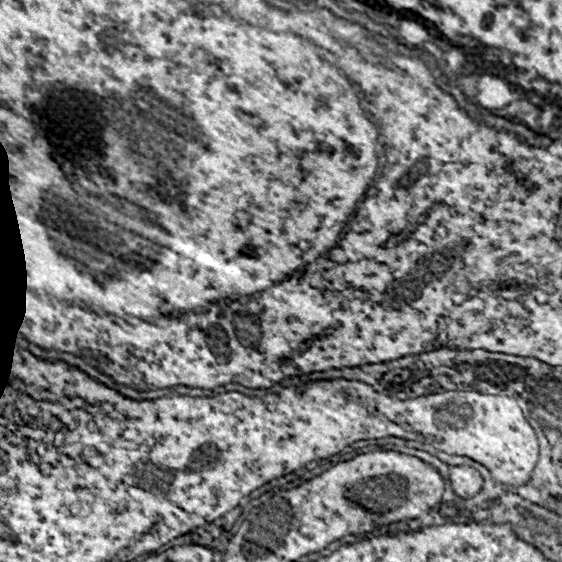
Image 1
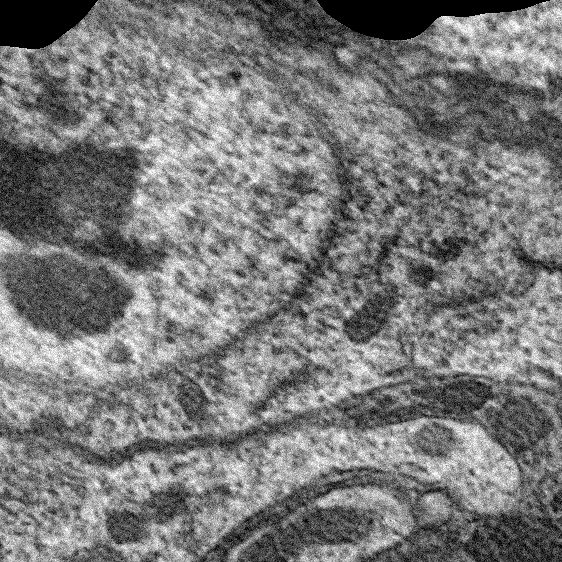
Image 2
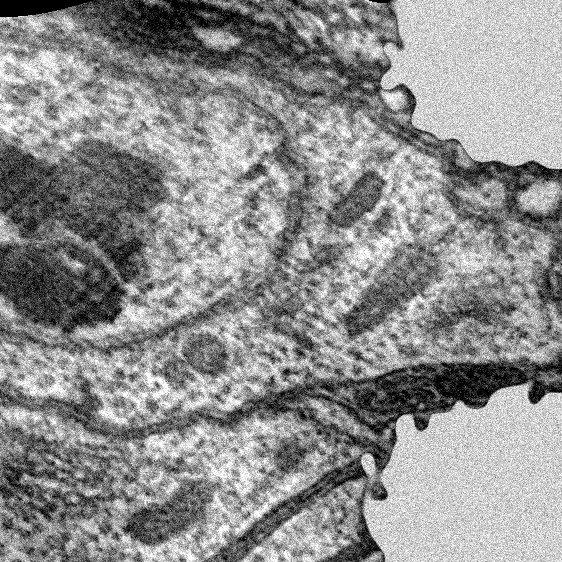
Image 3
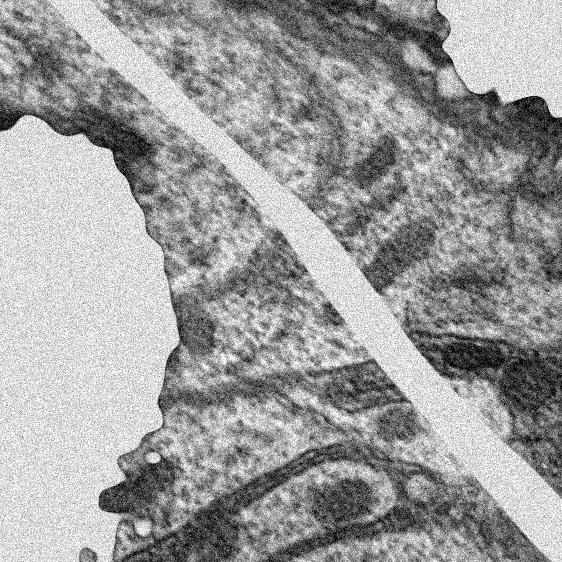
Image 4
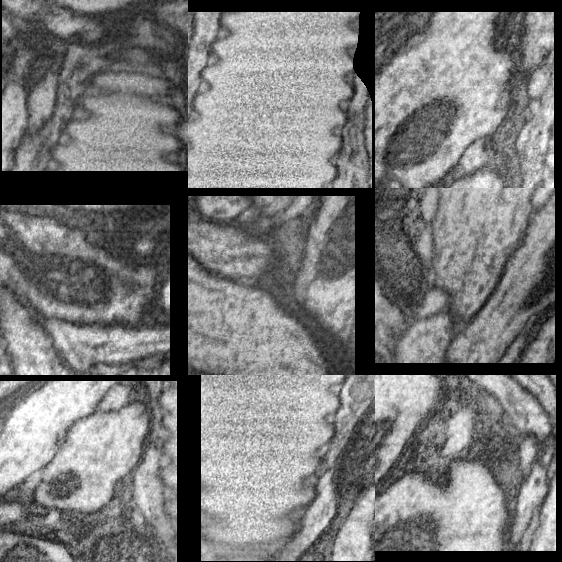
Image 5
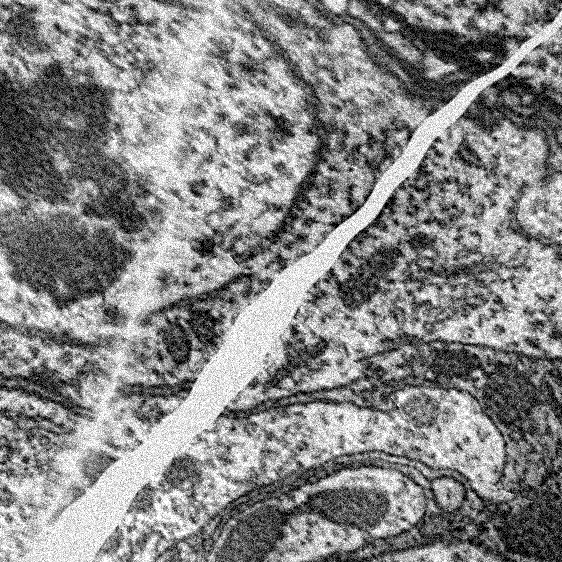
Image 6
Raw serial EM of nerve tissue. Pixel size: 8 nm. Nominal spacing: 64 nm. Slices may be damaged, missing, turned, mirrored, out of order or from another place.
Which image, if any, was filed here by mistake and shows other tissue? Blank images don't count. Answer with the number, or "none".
5

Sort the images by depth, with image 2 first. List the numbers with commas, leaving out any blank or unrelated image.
2, 6, 1, 4, 3

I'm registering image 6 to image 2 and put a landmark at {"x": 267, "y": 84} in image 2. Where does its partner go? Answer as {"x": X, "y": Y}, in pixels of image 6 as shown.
{"x": 247, "y": 17}

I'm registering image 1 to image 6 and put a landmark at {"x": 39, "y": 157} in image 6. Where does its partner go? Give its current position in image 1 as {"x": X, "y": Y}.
{"x": 94, "y": 144}

